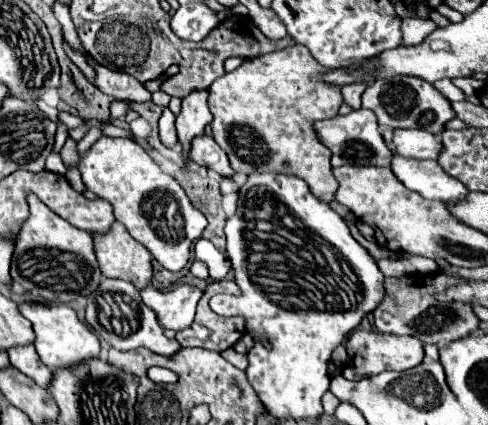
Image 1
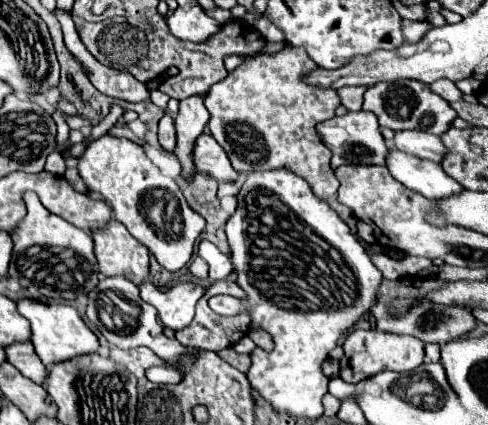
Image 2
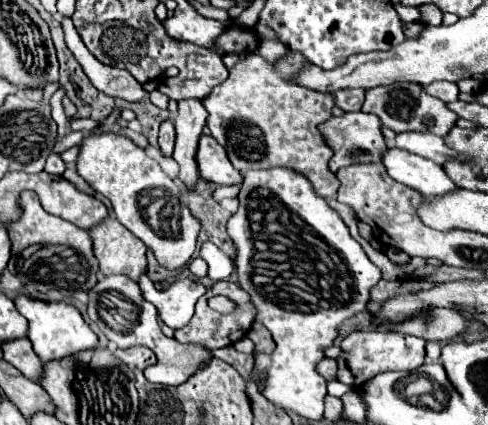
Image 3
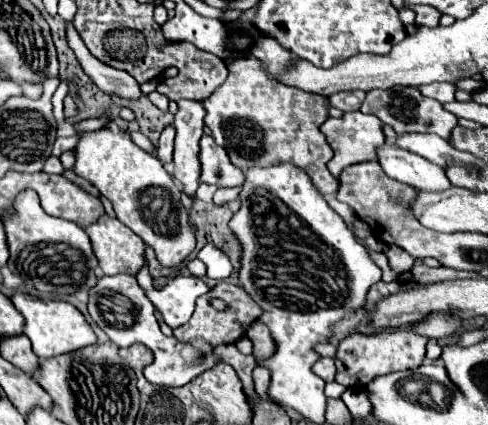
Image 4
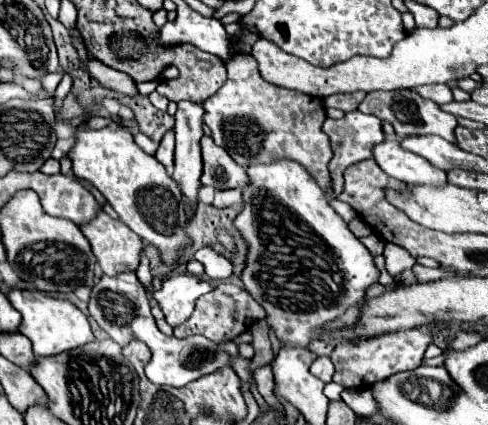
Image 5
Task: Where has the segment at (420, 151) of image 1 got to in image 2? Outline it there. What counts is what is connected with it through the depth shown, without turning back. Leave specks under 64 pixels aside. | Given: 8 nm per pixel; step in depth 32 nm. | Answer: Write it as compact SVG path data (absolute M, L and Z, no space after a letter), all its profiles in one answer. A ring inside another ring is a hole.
M400 130L394 134L394 146L396 150L404 154L412 154L418 158L428 158L434 162L440 162L446 148L440 140L440 136L434 136L430 132L420 130Z

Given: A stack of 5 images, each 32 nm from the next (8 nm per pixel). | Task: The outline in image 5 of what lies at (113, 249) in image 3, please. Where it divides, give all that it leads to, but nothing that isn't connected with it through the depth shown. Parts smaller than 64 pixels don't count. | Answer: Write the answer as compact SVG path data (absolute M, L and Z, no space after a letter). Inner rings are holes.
M100 212L92 222L80 226L80 230L88 238L104 274L116 276L138 270L140 254L144 250L142 238L128 230L126 224Z

